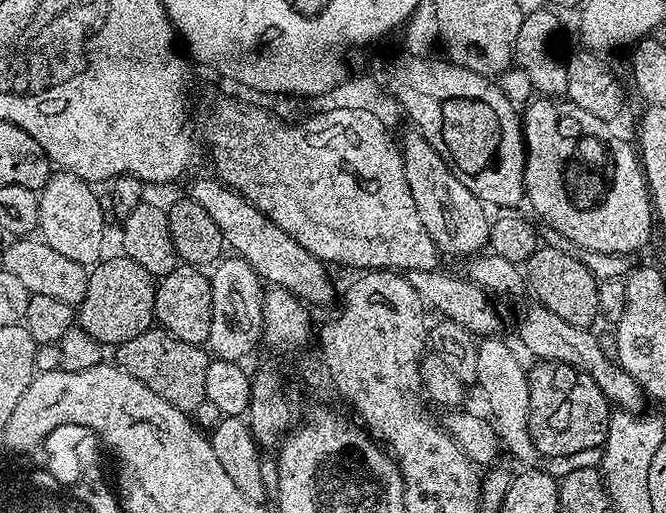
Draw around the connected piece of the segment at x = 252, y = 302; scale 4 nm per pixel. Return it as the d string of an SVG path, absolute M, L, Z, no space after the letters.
M230 256L229 260L221 259L210 272L214 314L210 314L210 334L206 348L217 360L244 362L255 350L256 343L259 345L262 340L262 279L240 256Z

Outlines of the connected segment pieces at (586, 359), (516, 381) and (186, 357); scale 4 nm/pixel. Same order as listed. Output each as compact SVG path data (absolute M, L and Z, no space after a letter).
M533 303L533 308L524 312L520 320L520 340L530 355L536 356L537 361L551 362L553 364L569 364L580 372L590 374L594 382L602 390L602 394L609 403L619 411L634 412L637 414L645 411L644 404L648 402L646 393L639 383L620 367L615 359L604 353L598 337L592 333L591 327L579 328L570 326L570 322L562 322L558 314L554 314L543 304Z
M488 336L477 343L477 369L475 383L484 392L498 441L525 467L539 468L557 480L564 479L578 469L588 469L599 465L601 449L587 448L570 455L542 456L534 446L529 432L529 382L528 370L523 366L513 350L498 336Z
M153 326L136 338L115 347L114 362L132 377L138 378L143 387L153 395L166 399L185 414L193 413L205 400L206 369L209 353L201 346L181 339L174 339L159 326Z

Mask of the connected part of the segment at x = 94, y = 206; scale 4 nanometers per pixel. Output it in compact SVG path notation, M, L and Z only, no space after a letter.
M63 170L53 171L49 176L46 186L40 189L38 195L40 198L40 226L39 235L45 244L48 244L54 250L58 250L58 254L71 258L72 261L78 262L85 266L92 266L101 259L100 247L104 244L104 212L106 216L106 208L100 205L100 200L96 197L96 192L89 181L78 178L74 174Z

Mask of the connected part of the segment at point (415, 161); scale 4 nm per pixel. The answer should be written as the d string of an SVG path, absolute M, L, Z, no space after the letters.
M411 130L402 139L404 169L410 194L414 194L414 206L418 206L418 218L422 218L424 232L436 243L437 249L448 256L471 257L479 253L488 243L488 225L485 205L454 175L448 163L430 146L424 135Z

